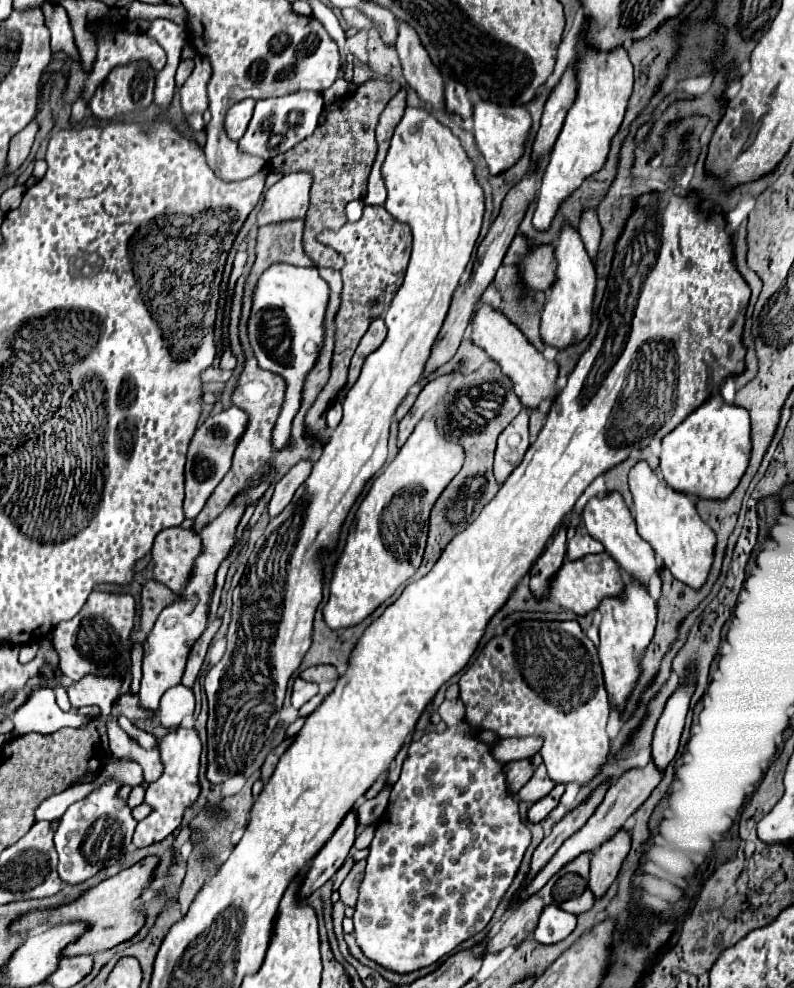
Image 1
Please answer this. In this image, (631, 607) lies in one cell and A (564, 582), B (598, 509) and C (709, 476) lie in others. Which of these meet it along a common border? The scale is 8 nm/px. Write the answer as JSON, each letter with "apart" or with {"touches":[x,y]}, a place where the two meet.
{"A":{"touches":[614,595]},"B":{"touches":[634,578]},"C":"apart"}

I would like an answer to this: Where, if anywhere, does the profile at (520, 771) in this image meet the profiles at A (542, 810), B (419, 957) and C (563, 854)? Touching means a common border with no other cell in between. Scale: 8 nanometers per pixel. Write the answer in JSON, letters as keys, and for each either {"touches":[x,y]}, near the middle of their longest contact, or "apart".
{"A":"apart","B":{"touches":[506,783]},"C":"apart"}

